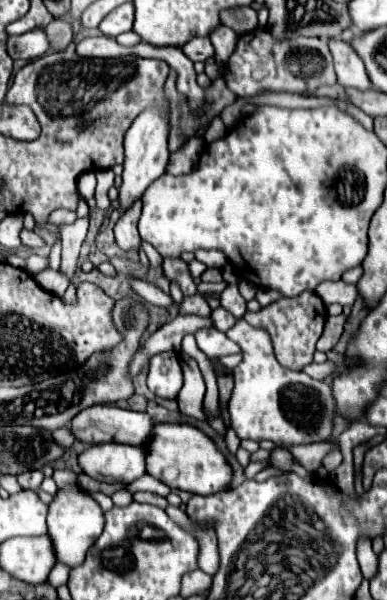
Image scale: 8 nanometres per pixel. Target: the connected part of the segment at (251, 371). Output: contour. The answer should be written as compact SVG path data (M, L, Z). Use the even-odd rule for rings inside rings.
M237 322L227 336L243 348L243 360L237 364L235 388L229 400L231 428L237 436L251 438L255 442L271 440L275 446L297 446L323 442L333 432L333 420L337 418L337 404L333 402L331 384L325 380L309 378L305 372L293 372L281 368L273 354L267 330L255 328L247 322Z

